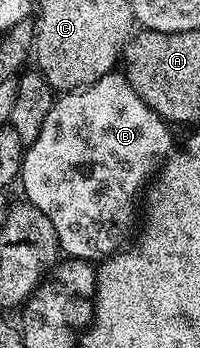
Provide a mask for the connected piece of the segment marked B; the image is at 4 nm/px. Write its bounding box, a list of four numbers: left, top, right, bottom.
[20,72,175,260]

